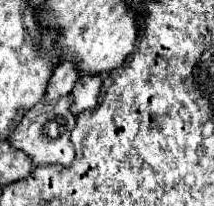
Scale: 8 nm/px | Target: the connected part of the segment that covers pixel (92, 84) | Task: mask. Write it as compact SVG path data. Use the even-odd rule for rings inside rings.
M87 74L87 76L77 80L77 84L71 92L73 98L75 98L75 106L73 106L75 114L81 114L83 110L97 106L101 84L103 84L101 74Z

